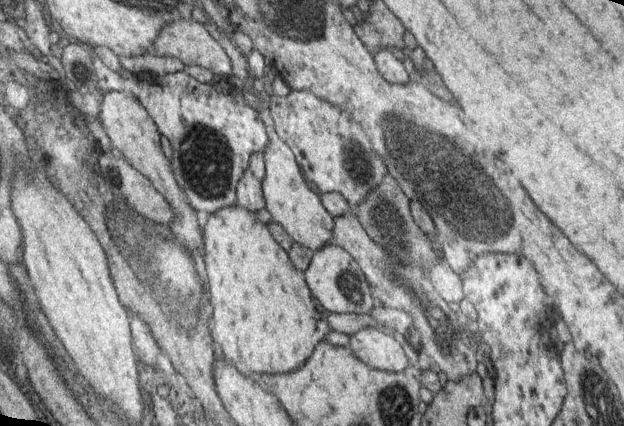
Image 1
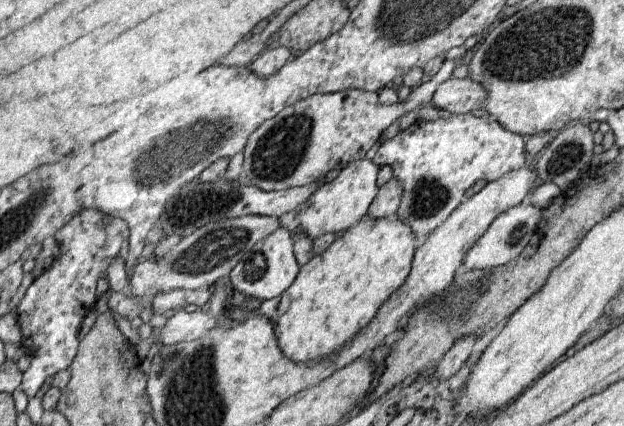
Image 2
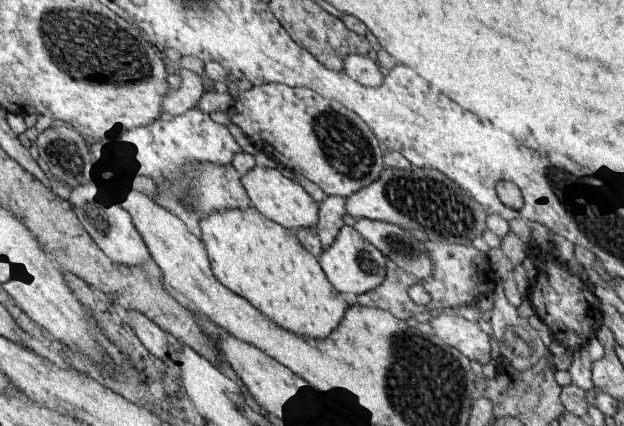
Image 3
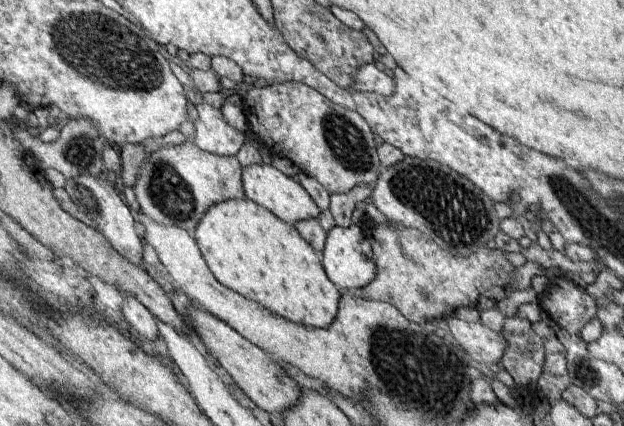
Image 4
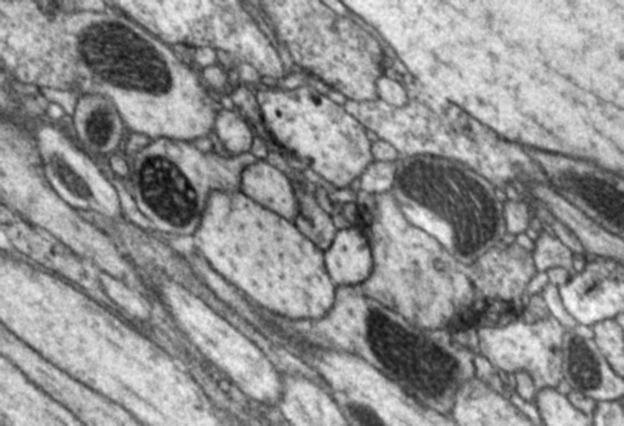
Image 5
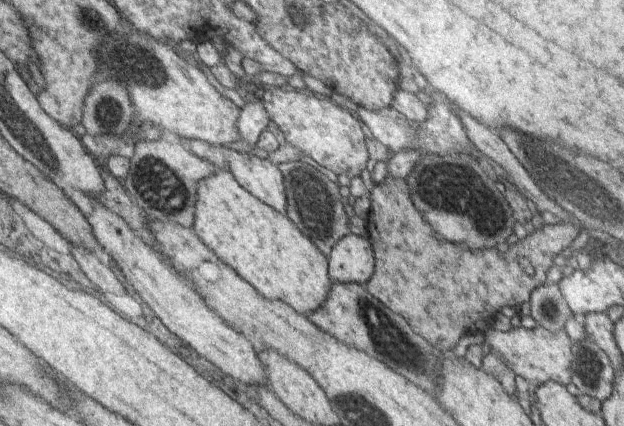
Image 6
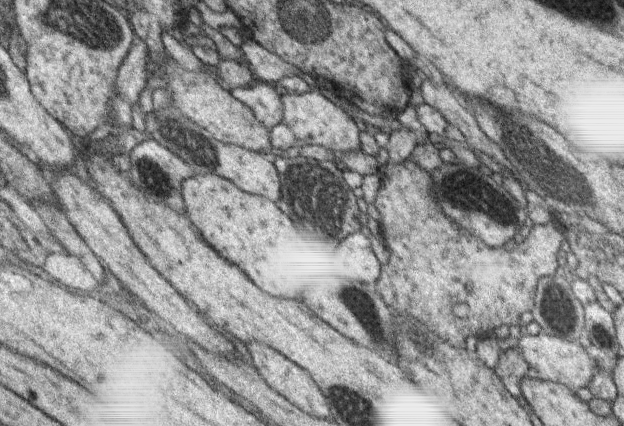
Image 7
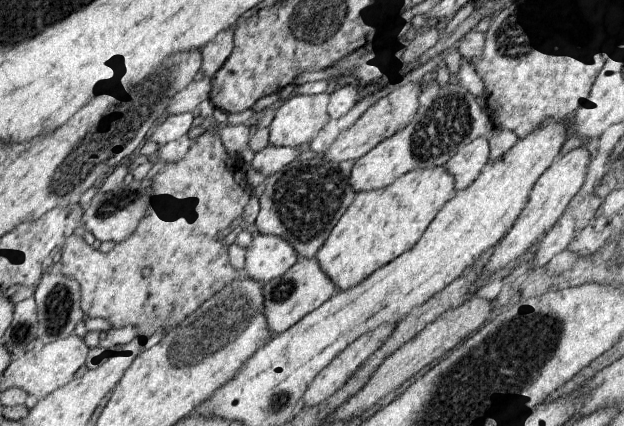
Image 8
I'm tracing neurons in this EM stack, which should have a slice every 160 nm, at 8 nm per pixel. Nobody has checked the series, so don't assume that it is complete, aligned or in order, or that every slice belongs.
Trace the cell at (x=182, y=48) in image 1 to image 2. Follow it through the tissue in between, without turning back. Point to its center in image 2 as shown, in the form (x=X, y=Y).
(x=464, y=96)

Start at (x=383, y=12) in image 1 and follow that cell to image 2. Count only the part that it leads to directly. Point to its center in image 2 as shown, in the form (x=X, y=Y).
(x=326, y=14)

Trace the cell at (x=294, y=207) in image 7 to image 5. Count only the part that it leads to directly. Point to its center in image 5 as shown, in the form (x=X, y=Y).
(x=314, y=221)

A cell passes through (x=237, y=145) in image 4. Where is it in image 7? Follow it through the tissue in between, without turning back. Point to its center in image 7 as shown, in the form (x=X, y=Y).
(x=265, y=100)

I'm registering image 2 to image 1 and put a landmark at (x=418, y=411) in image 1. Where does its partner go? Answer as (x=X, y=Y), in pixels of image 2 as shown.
(x=148, y=367)

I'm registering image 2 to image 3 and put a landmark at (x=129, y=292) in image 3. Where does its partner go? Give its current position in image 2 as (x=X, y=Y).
(x=494, y=292)

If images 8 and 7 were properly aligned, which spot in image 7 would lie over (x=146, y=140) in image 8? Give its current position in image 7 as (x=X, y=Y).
(x=477, y=140)

